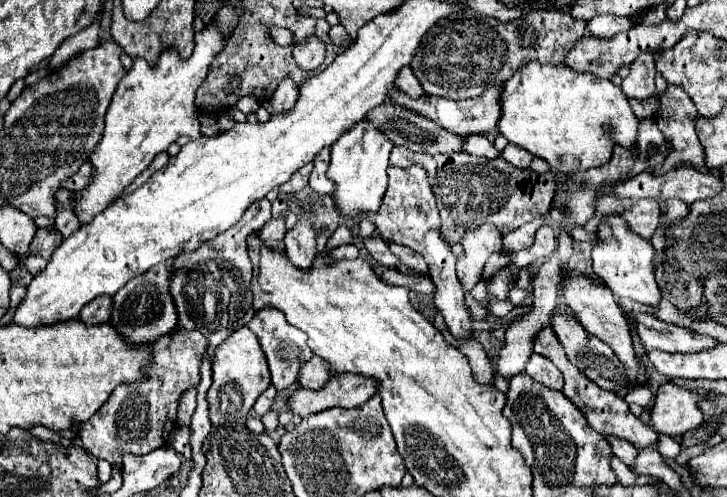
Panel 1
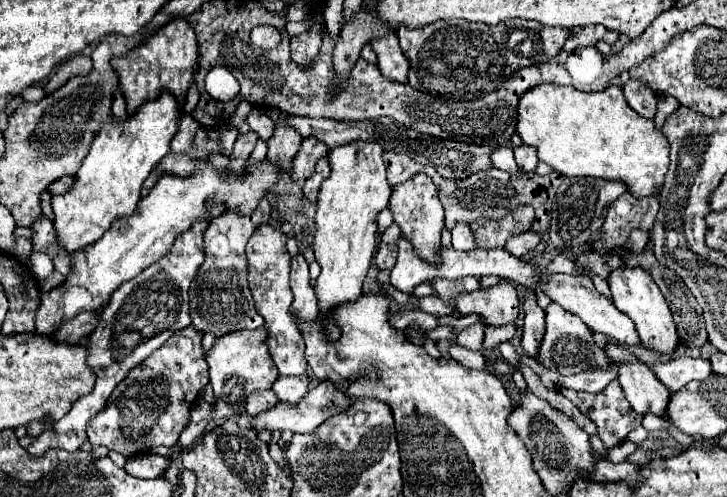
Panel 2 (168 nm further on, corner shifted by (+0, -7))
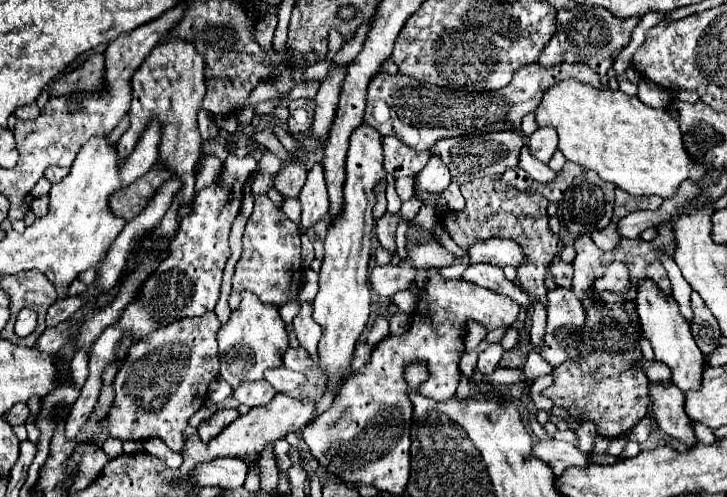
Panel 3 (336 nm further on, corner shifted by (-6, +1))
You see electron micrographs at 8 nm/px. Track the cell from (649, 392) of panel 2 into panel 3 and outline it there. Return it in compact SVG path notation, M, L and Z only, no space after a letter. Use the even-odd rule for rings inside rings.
M653 384L651 386L651 394L653 394L653 414L657 418L659 428L685 442L687 448L691 448L693 444L697 444L693 426L691 426L691 418L685 414L685 392L681 392L677 386L661 386L661 384Z

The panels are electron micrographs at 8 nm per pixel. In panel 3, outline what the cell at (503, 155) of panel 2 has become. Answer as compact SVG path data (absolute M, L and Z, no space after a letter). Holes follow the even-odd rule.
M523 146L523 150L521 150L519 168L523 168L533 180L537 180L537 182L541 182L541 184L549 184L549 180L555 178L555 172L553 172L547 164L539 162L537 158L533 158L533 156L529 154L529 148L527 148L527 146Z

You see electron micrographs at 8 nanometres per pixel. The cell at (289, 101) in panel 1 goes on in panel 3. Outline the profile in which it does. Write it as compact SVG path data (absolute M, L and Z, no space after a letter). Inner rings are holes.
M295 156L293 162L283 162L283 170L279 174L275 174L273 186L283 196L283 200L287 200L287 198L299 196L305 180L307 180L305 162L301 156Z

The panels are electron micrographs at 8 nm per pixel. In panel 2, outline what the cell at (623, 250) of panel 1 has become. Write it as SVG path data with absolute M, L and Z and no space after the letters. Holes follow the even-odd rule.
M627 266L617 268L607 278L607 284L611 288L615 308L625 312L635 322L639 338L641 338L645 348L657 350L661 354L669 354L669 352L673 352L677 348L679 336L677 336L677 330L675 330L675 322L671 318L671 310L669 310L661 290L657 288L655 280L651 278L651 274L647 270L643 270L643 268L627 268Z

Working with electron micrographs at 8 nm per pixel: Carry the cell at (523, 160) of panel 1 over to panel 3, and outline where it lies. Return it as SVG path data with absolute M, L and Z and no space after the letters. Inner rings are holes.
M539 128L529 136L529 152L541 160L549 162L553 152L557 150L557 130L555 128Z

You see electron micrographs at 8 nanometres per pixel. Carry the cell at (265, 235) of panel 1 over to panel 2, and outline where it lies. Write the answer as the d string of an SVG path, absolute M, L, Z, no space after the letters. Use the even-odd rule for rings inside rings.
M269 224L259 226L253 232L253 236L247 242L249 288L255 298L257 312L265 318L265 328L269 332L269 336L267 336L269 354L271 354L279 374L281 376L301 376L307 372L307 362L303 356L305 342L303 342L303 336L301 336L295 320L289 314L289 306L293 302L293 294L291 294L291 286L289 286L291 254L285 248L285 240L287 240L287 236Z

